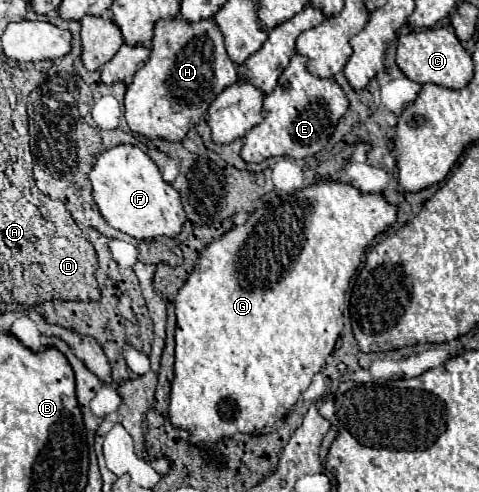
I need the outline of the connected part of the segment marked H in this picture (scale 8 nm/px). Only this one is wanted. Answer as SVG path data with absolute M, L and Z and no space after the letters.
M213 19L197 21L193 25L185 25L185 21L157 21L155 25L155 37L149 45L151 55L145 67L141 67L125 91L123 101L123 113L127 119L127 125L133 133L145 137L145 139L167 139L167 141L181 141L191 127L195 127L203 115L207 113L211 101L229 85L237 81L237 65L229 61L229 55L225 53L221 31L213 25Z

